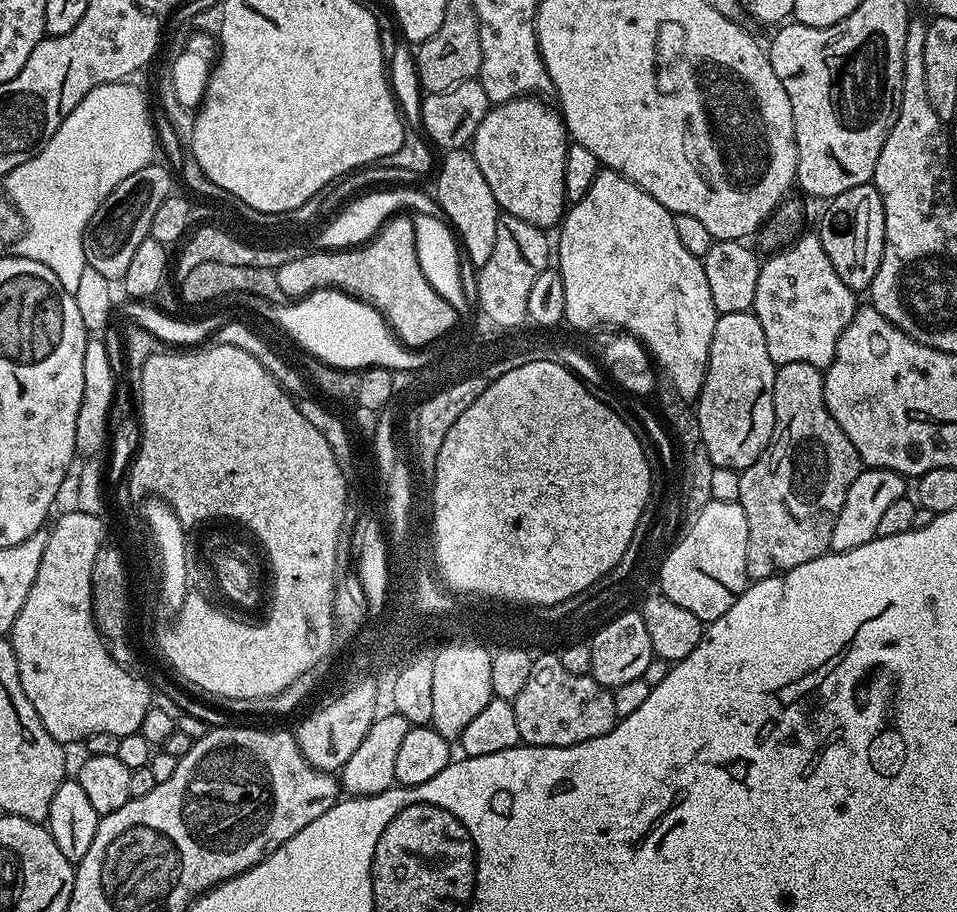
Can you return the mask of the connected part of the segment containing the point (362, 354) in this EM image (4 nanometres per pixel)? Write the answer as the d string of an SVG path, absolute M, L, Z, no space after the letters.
M311 292L309 296L277 307L275 312L277 322L292 335L293 342L301 344L309 357L316 357L326 365L351 370L395 368L398 371L421 366L421 353L401 344L378 310L345 292Z

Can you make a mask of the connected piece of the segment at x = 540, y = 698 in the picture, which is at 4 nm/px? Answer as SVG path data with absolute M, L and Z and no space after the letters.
M544 654L533 659L530 679L512 705L520 739L533 748L569 748L581 744L607 734L618 719L609 689L600 685L591 674L570 674L560 658L551 660Z

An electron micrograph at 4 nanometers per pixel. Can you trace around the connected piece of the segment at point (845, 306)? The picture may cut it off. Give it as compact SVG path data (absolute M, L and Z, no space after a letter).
M801 234L792 241L791 244L779 249L769 260L765 259L760 266L760 273L758 274L758 290L754 294L754 302L752 303L752 311L755 312L758 322L762 322L762 334L766 334L766 350L770 350L770 358L777 366L782 364L789 364L790 362L806 362L810 366L818 369L825 369L830 366L830 362L836 353L838 346L838 338L842 338L842 332L846 330L846 326L854 318L856 309L858 307L857 293L850 290L850 286L846 286L846 282L842 282L842 278L838 278L838 274L834 270L830 258L826 258L826 250L822 250L822 242L819 235Z

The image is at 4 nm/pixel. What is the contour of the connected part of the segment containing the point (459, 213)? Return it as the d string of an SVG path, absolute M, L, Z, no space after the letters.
M453 148L445 151L443 156L444 161L441 164L439 161L438 171L434 176L437 186L434 200L437 205L440 204L439 211L443 219L448 221L452 231L456 233L467 263L469 260L473 269L479 270L486 266L486 261L494 251L494 234L498 234L498 218L502 213L494 194L490 194L490 186L486 183L482 170L478 170L478 162L474 162L471 151Z

